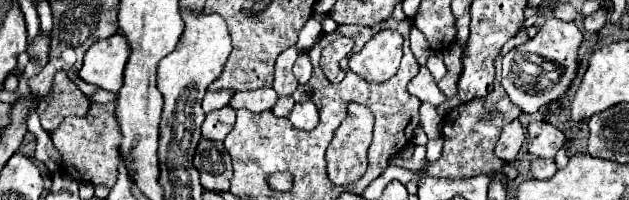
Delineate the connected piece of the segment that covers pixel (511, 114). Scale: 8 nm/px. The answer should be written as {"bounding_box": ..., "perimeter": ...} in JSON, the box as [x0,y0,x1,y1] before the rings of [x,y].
{"bounding_box":[428,56,522,178],"perimeter":[[[498,56],[494,60],[496,66],[496,80],[494,80],[494,88],[492,92],[488,92],[484,98],[474,98],[466,104],[460,104],[458,108],[454,108],[452,112],[448,112],[444,116],[444,124],[442,124],[442,140],[444,140],[444,150],[438,162],[434,162],[432,166],[428,166],[428,176],[434,178],[474,178],[480,174],[492,174],[496,170],[500,170],[506,162],[500,160],[494,154],[494,146],[500,138],[500,128],[502,124],[508,120],[518,118],[522,112],[520,108],[516,108],[510,100],[506,90],[500,84],[500,72],[502,72],[502,56]]]}

